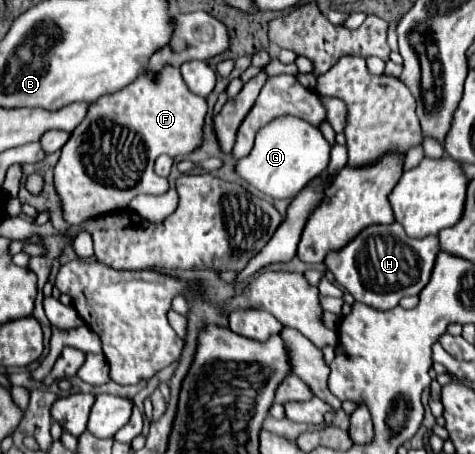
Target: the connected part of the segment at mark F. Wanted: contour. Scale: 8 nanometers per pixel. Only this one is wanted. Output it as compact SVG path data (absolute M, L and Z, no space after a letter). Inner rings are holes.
M167 66L161 74L149 74L147 68L123 90L103 96L89 104L89 110L81 124L71 132L69 140L61 148L59 162L55 166L55 188L63 200L65 220L73 226L99 212L111 212L115 208L127 208L137 194L163 194L165 178L153 172L153 162L159 154L183 156L193 152L201 144L201 126L207 112L205 98L191 94L179 74L179 68Z

